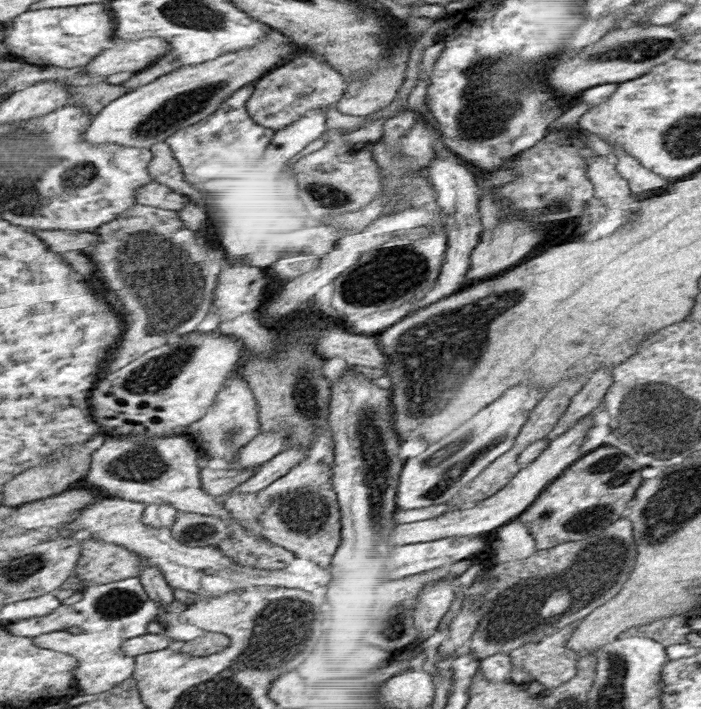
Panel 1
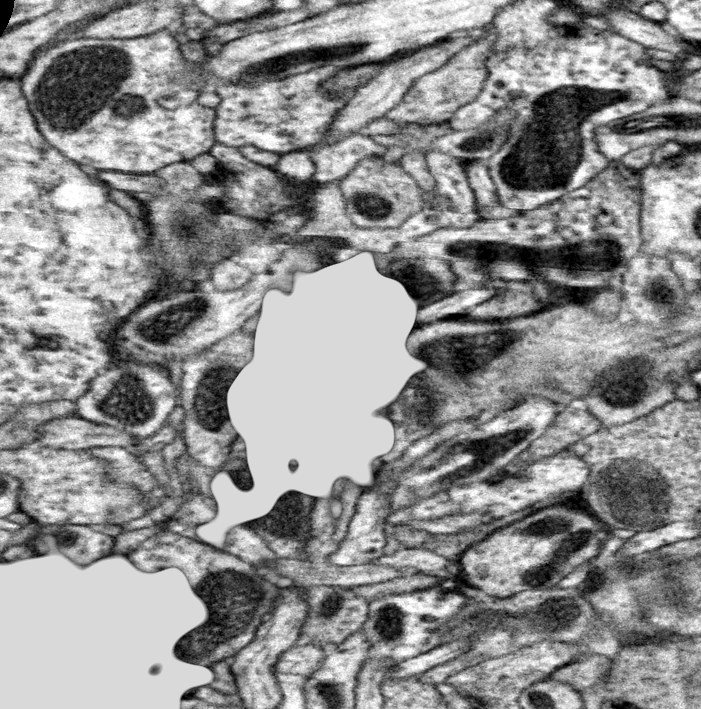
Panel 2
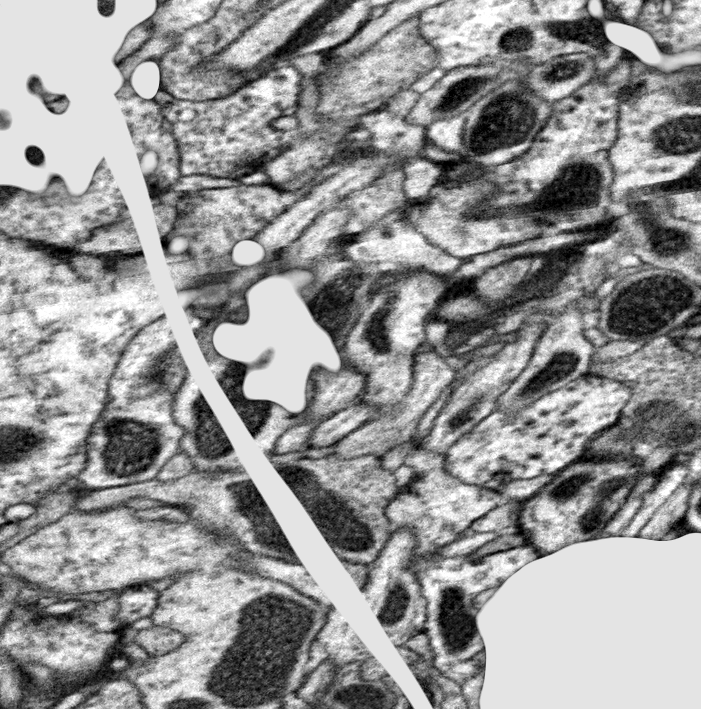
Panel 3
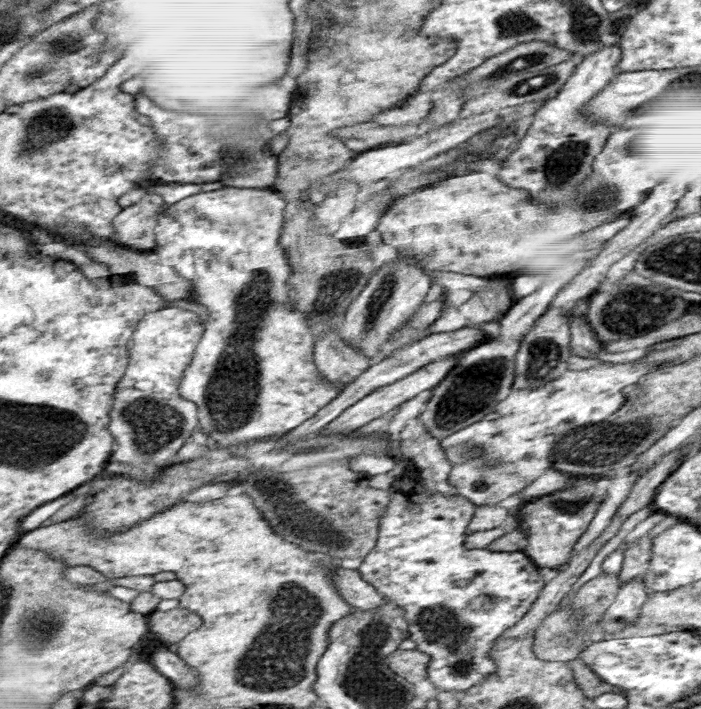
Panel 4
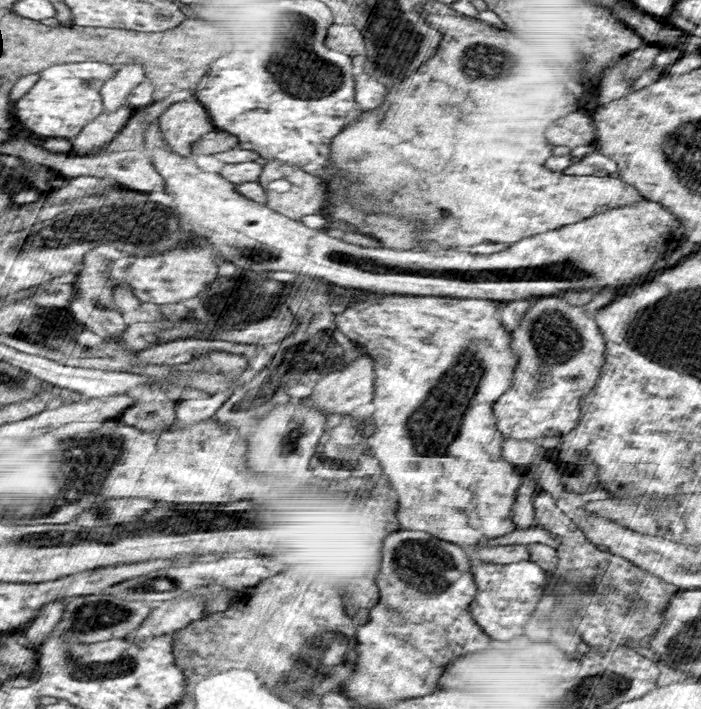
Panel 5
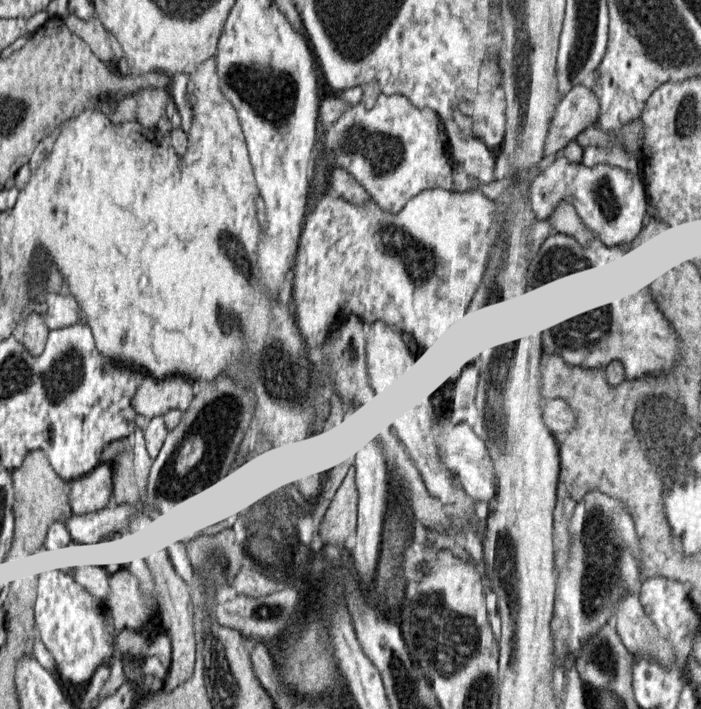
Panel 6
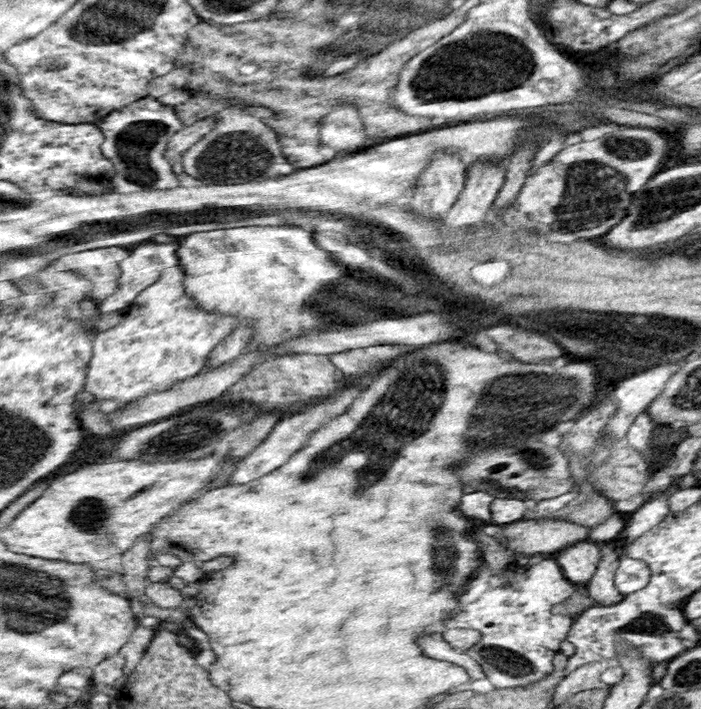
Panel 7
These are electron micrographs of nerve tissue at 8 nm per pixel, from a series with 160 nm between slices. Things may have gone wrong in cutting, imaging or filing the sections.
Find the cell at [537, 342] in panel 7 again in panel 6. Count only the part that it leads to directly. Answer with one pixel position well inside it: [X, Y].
[338, 521]

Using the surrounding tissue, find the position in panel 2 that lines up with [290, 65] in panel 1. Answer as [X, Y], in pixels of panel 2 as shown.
[359, 59]

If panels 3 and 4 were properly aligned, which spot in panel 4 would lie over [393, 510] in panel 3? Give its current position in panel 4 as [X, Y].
[379, 518]

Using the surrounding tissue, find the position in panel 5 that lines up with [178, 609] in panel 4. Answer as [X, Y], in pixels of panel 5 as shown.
[567, 136]

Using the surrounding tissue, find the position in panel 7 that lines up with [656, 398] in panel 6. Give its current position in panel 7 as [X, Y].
[294, 76]

